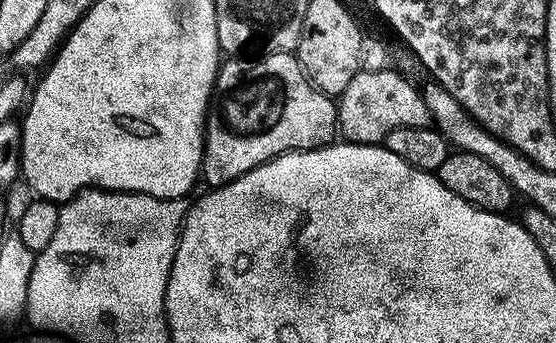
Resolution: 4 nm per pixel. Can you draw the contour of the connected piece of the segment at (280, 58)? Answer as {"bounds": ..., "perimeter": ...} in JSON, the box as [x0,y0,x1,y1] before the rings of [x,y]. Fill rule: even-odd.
{"bounds":[202,54,339,189],"perimeter":[[[272,54],[271,56],[259,55],[257,58],[230,58],[221,65],[218,72],[216,99],[213,101],[212,111],[206,121],[206,153],[202,159],[202,176],[205,183],[206,180],[210,183],[209,187],[211,189],[223,188],[240,178],[244,178],[244,174],[264,166],[270,160],[275,160],[281,156],[299,154],[298,152],[314,152],[317,148],[322,148],[322,150],[329,149],[330,145],[339,139],[339,136],[337,103],[327,96],[325,92],[321,92],[310,83],[309,78],[304,74],[304,70],[298,64],[297,55]]]}

